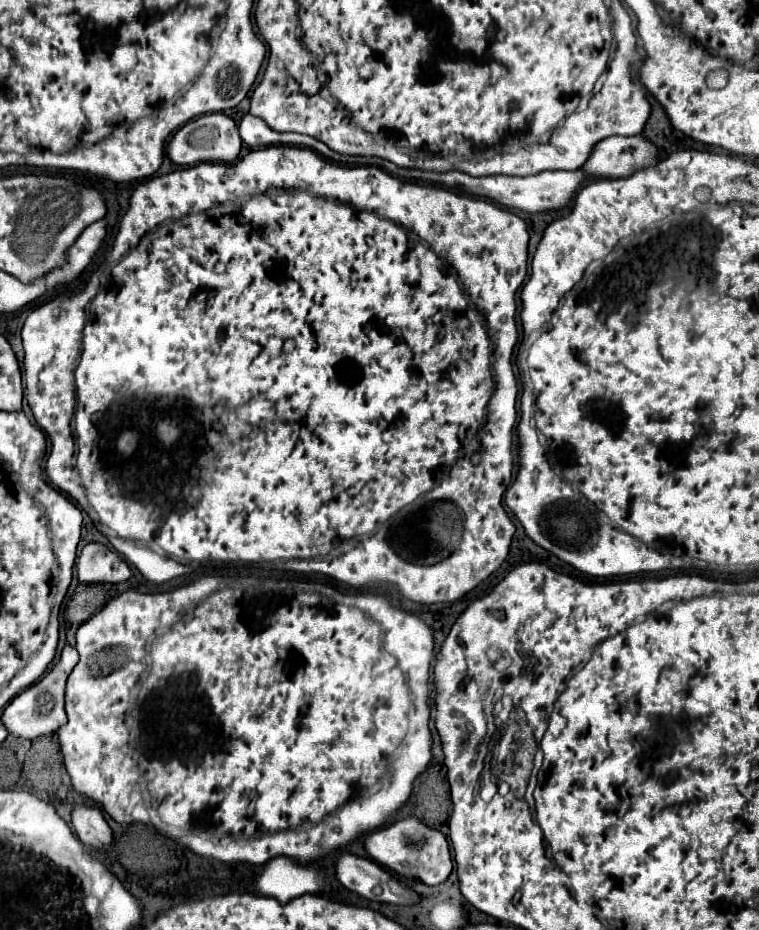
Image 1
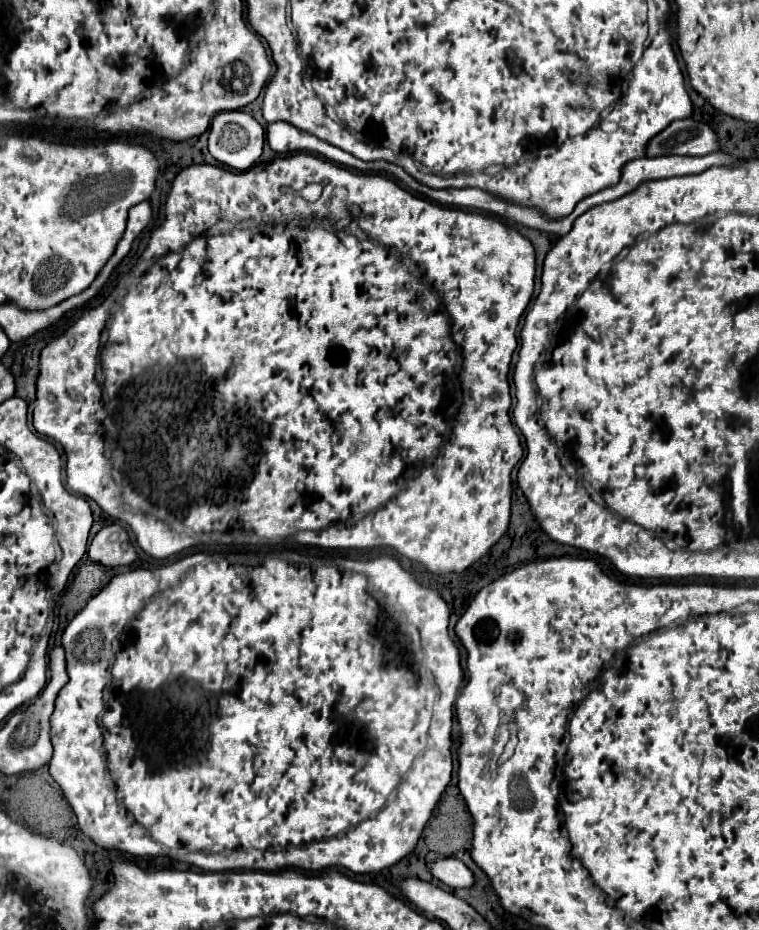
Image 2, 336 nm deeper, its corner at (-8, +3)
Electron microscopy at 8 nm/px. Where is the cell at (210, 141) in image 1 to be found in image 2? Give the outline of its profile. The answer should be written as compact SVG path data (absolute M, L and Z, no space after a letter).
M234 110L234 112L218 112L214 116L208 138L208 150L214 160L242 172L256 164L256 160L262 154L262 146L264 146L264 128L250 114L242 110Z

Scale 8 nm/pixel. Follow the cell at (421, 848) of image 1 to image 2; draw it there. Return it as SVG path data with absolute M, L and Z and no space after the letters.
M456 858L436 860L430 866L430 872L450 888L470 888L470 886L474 886L472 870Z

